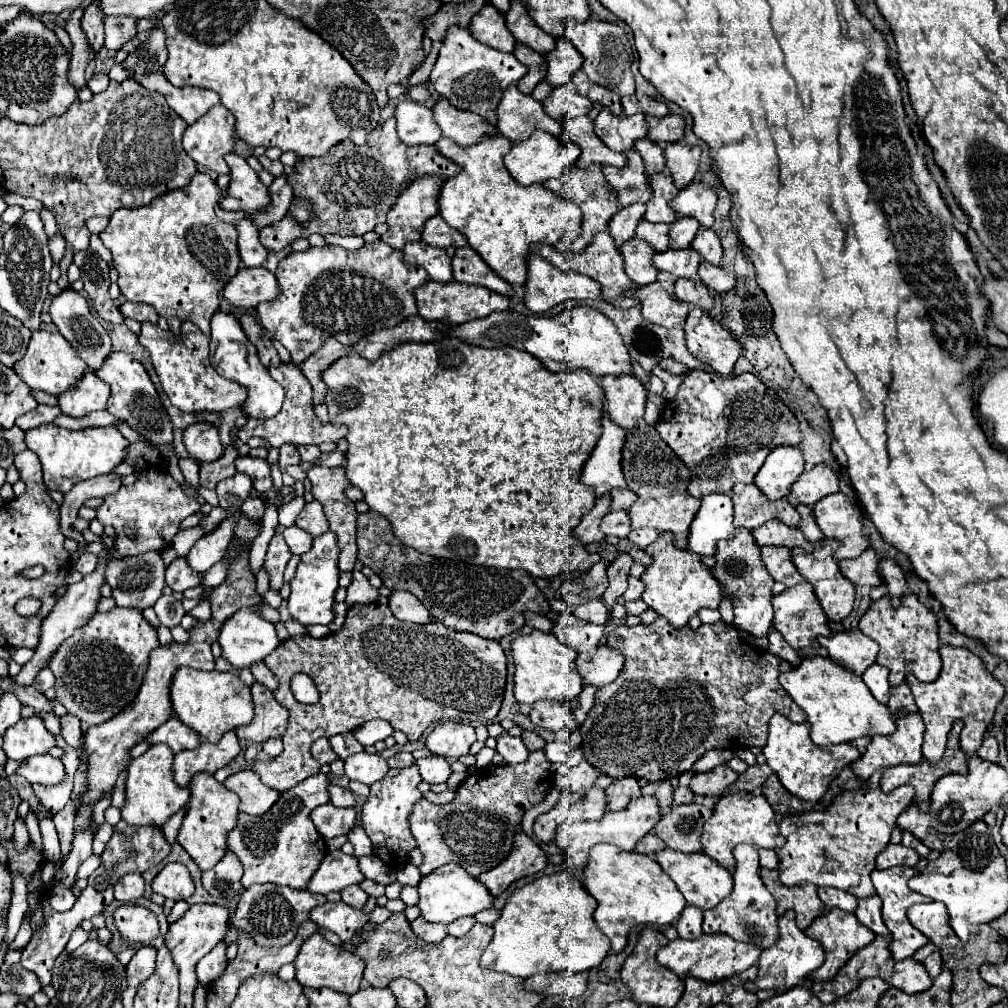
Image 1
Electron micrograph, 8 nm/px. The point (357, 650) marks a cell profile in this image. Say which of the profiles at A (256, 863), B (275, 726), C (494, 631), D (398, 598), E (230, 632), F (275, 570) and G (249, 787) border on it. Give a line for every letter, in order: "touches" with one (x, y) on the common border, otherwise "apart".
A: touches (300, 781)
B: touches (286, 715)
C: touches (465, 630)
D: touches (405, 620)
E: touches (270, 652)
F: apart
G: touches (264, 781)

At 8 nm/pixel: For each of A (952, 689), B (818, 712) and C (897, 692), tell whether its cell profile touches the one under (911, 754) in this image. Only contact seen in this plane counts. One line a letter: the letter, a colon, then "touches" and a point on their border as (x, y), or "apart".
A: touches (923, 734)
B: touches (892, 733)
C: touches (907, 714)

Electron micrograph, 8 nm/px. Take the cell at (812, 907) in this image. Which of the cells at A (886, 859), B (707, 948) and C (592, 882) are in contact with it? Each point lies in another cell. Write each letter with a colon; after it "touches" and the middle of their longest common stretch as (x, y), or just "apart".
A: apart
B: apart
C: apart

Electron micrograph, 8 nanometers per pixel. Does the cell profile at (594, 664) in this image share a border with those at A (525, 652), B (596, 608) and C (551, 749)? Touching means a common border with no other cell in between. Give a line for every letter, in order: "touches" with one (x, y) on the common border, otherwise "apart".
A: touches (578, 670)
B: apart
C: apart

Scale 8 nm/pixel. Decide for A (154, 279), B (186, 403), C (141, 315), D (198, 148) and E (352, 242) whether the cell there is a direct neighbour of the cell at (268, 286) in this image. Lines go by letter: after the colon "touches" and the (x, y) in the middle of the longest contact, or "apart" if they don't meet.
A: touches (231, 278)
B: apart
C: apart
D: apart
E: apart

